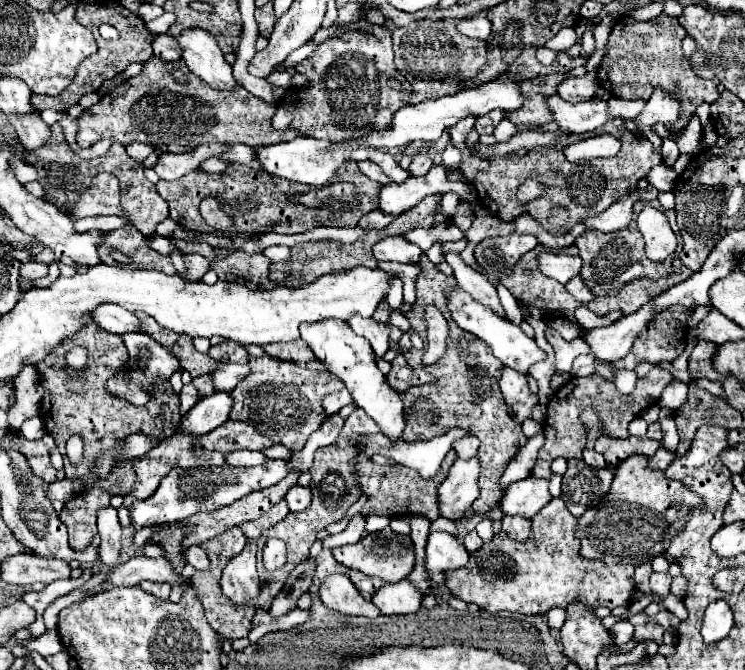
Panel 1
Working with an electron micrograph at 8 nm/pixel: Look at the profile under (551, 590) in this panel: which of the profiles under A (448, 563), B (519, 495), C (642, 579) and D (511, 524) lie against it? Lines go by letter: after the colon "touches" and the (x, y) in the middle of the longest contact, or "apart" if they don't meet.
A: touches (458, 567)
B: touches (542, 507)
C: touches (633, 578)
D: touches (518, 540)

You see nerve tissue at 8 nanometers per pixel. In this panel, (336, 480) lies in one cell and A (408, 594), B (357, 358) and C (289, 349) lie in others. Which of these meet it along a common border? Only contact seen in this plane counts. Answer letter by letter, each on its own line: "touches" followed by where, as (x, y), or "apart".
A: apart
B: touches (370, 417)
C: apart

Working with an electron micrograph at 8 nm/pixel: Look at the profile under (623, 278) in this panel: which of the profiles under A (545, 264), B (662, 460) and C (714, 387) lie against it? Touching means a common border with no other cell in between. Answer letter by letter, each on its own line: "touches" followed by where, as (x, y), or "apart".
A: touches (582, 263)
B: apart
C: apart

